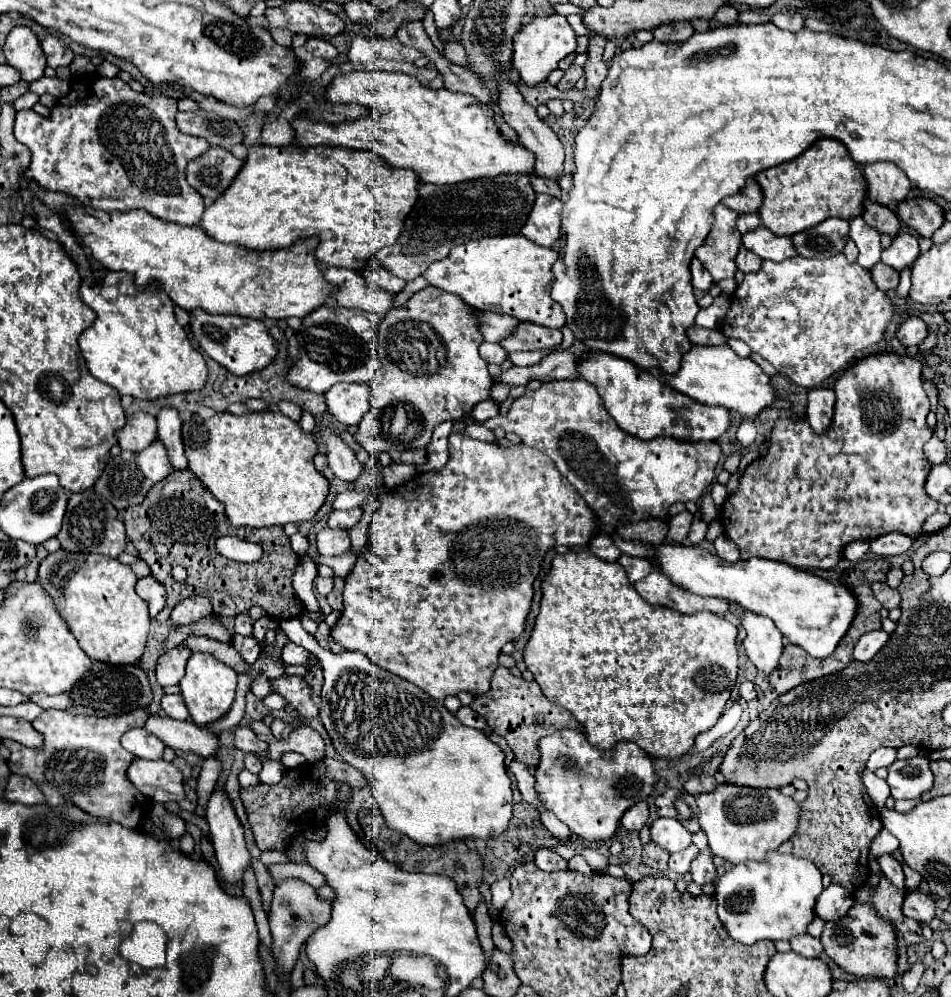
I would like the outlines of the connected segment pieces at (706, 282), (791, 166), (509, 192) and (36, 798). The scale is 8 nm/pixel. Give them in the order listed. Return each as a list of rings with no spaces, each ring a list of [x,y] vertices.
[[[696,258],[692,260],[690,272],[692,272],[692,286],[694,286],[694,288],[706,292],[706,290],[712,286],[712,276],[710,276],[710,272],[700,264],[700,260],[696,260]]]
[[[820,138],[796,160],[756,174],[756,182],[764,192],[764,202],[758,210],[760,220],[776,236],[792,236],[834,216],[850,220],[864,210],[866,182],[862,168],[835,138]]]
[[[506,174],[494,180],[470,180],[454,186],[420,184],[418,200],[406,216],[404,230],[400,232],[396,244],[382,248],[376,258],[394,276],[404,278],[406,282],[414,280],[422,276],[432,262],[448,256],[458,244],[482,236],[520,234],[534,198],[536,192],[532,190],[530,176],[526,174]]]
[[[16,774],[10,776],[4,798],[8,802],[20,802],[26,806],[36,806],[44,802],[44,794],[40,792],[40,788],[26,776],[16,776]]]

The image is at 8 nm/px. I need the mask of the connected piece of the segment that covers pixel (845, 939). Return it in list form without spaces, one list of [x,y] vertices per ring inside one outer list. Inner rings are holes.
[[[854,904],[848,914],[836,922],[828,922],[820,936],[824,952],[850,974],[874,974],[890,978],[896,972],[896,936],[890,922],[880,920],[868,904]]]

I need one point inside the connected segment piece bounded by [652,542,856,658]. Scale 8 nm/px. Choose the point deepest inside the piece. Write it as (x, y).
(810, 611)

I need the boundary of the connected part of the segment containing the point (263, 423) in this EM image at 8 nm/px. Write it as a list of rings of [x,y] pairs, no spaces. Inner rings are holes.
[[[248,412],[248,414],[214,414],[204,420],[200,416],[192,416],[182,426],[182,442],[186,448],[188,468],[202,480],[202,484],[224,504],[224,512],[232,526],[284,526],[288,522],[304,522],[312,520],[318,508],[324,504],[328,496],[328,480],[314,468],[314,454],[318,452],[318,444],[314,436],[306,436],[300,426],[284,416],[282,412]]]

